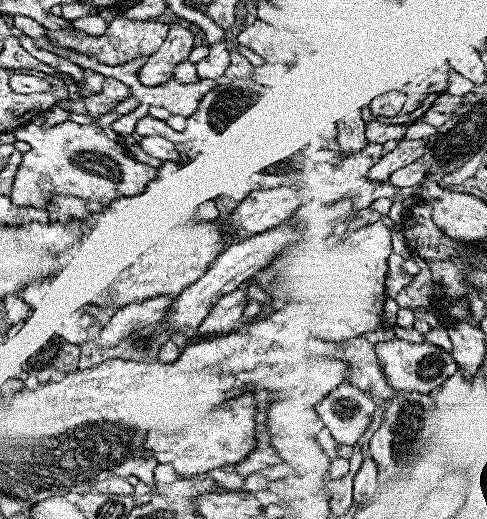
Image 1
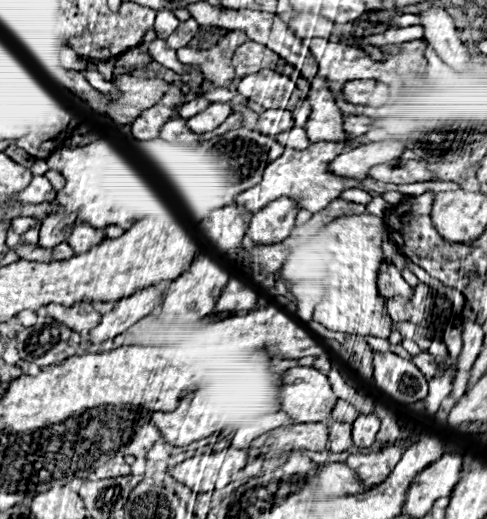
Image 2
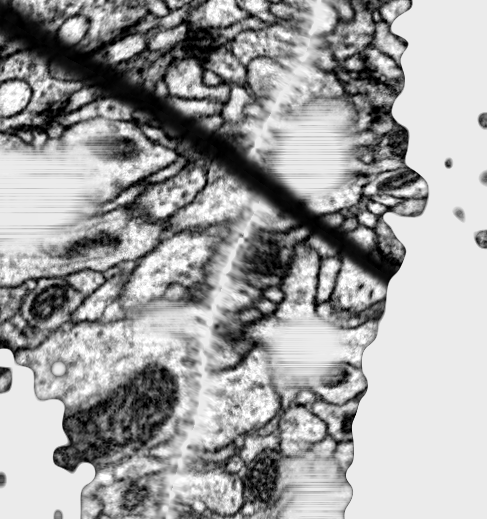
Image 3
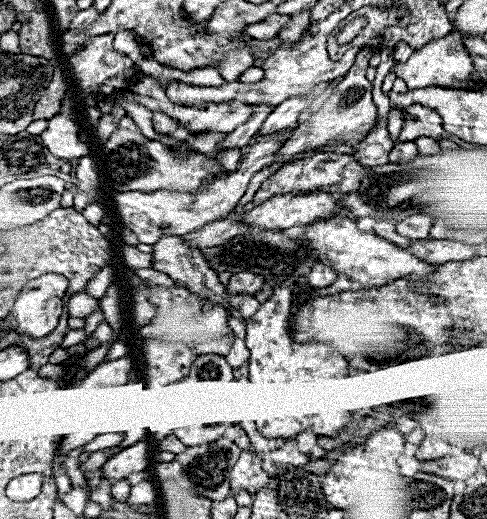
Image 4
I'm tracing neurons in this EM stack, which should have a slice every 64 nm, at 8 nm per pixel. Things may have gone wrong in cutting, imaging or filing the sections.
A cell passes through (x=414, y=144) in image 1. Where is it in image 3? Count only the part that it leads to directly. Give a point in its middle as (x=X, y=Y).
(x=329, y=199)

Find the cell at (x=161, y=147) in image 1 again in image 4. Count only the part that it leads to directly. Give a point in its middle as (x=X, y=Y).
(x=283, y=117)

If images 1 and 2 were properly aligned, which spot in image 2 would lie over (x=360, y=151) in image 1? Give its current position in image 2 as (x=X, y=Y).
(x=331, y=134)

